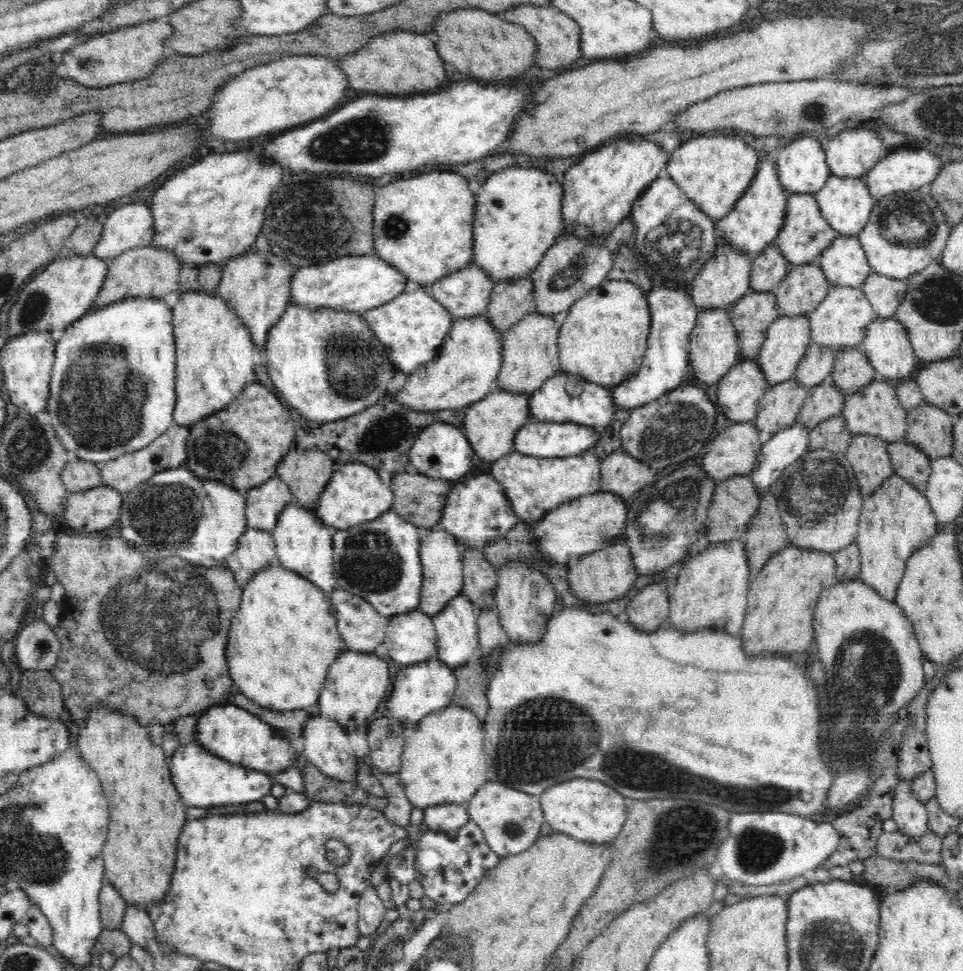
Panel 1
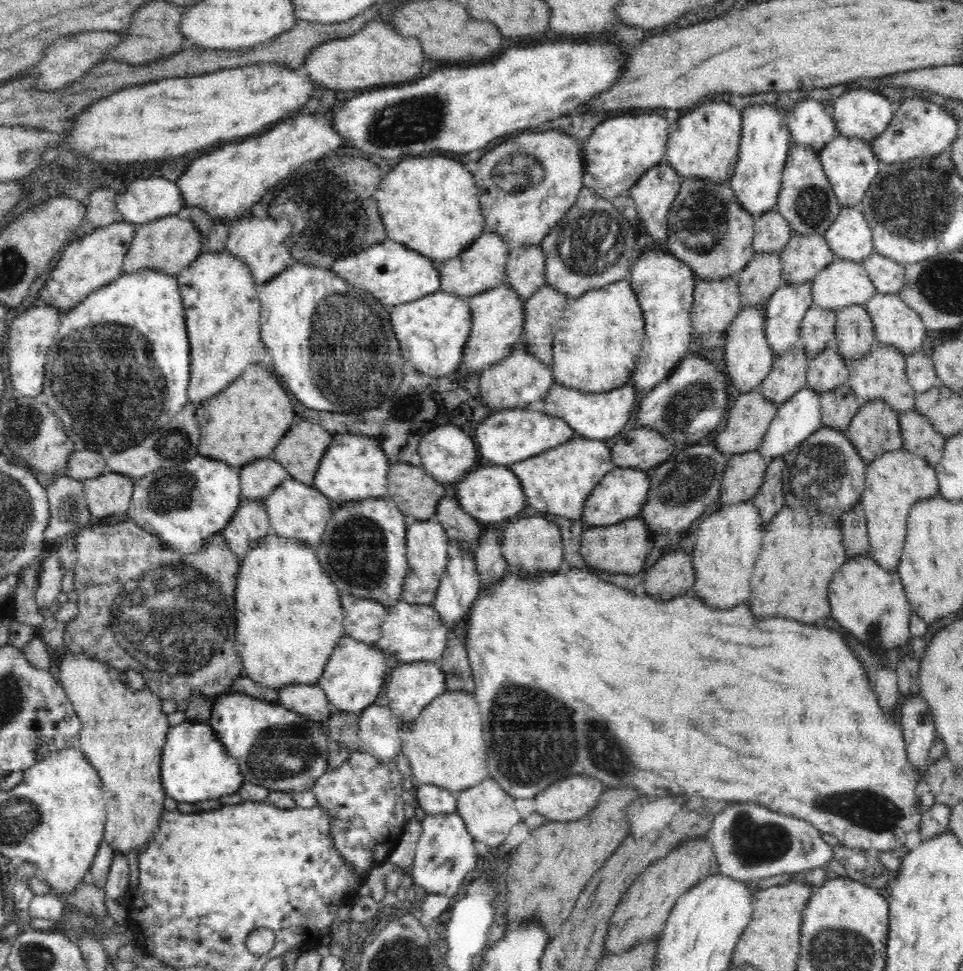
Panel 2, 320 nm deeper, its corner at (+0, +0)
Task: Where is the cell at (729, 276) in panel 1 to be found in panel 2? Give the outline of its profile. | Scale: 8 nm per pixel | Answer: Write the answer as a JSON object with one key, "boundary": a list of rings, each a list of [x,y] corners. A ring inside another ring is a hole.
{"boundary":[[[683,178],[681,187],[671,204],[667,216],[668,236],[665,240],[666,248],[683,263],[686,263],[698,279],[715,281],[737,276],[755,255],[753,247],[755,219],[754,215],[748,213],[740,205],[734,189],[726,181],[716,183],[712,179]]]}

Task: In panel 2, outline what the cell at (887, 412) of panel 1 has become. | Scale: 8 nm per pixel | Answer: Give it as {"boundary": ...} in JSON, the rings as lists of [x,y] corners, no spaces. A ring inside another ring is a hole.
{"boundary":[[[874,342],[874,348],[867,352],[866,356],[862,356],[858,360],[848,360],[847,368],[849,371],[848,386],[851,387],[853,394],[857,397],[856,400],[861,404],[882,399],[898,414],[914,408],[916,393],[908,383],[905,356],[898,349]]]}

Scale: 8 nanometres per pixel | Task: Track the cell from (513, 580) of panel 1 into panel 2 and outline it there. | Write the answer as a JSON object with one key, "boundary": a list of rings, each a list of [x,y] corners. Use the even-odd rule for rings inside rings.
{"boundary":[[[534,512],[530,516],[511,522],[502,532],[502,555],[508,563],[508,573],[530,577],[540,572],[556,572],[564,558],[560,527],[550,521],[550,516],[540,516]]]}

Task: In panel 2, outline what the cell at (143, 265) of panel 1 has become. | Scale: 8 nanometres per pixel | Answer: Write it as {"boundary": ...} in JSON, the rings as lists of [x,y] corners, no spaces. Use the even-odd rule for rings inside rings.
{"boundary":[[[178,214],[164,216],[164,218],[138,225],[136,234],[126,252],[122,270],[124,273],[131,273],[152,269],[176,276],[197,259],[201,253],[200,250],[204,247],[202,240],[204,240],[202,232],[198,231],[194,222],[182,218]]]}

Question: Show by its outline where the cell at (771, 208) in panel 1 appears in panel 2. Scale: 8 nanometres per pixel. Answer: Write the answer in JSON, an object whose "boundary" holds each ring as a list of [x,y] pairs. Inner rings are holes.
{"boundary":[[[760,103],[747,106],[741,111],[742,132],[739,144],[738,162],[729,180],[740,205],[757,217],[775,209],[782,184],[782,173],[788,160],[792,133],[785,122],[786,114],[772,104]]]}

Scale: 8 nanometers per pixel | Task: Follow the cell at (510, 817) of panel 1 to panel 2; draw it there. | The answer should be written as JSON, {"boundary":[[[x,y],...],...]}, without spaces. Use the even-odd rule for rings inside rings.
{"boundary":[[[492,778],[482,780],[476,786],[458,792],[455,812],[463,818],[467,831],[476,841],[492,848],[500,847],[510,836],[511,828],[521,819],[514,798]]]}

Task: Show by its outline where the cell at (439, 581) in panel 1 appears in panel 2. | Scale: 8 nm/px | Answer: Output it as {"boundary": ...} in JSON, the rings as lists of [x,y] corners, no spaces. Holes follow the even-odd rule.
{"boundary":[[[433,514],[426,521],[416,520],[410,524],[406,529],[405,541],[408,570],[399,600],[417,605],[432,604],[442,575],[447,568],[451,547],[449,538],[443,526],[438,522],[438,517]]]}

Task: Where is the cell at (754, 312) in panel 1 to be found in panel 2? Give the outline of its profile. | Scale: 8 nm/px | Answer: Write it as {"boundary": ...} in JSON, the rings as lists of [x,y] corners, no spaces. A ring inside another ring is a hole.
{"boundary":[[[755,253],[753,259],[738,273],[737,283],[742,306],[764,307],[767,300],[786,284],[782,278],[782,263],[778,253]]]}

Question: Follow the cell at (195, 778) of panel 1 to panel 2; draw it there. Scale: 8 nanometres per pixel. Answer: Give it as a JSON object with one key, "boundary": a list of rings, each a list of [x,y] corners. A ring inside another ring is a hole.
{"boundary":[[[182,721],[169,728],[162,750],[161,778],[164,792],[180,802],[198,802],[234,794],[244,784],[238,761],[230,756],[210,723]]]}

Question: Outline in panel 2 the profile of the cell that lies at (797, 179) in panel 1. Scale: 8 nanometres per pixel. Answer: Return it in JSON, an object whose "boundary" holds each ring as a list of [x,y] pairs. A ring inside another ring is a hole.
{"boundary":[[[814,99],[800,100],[794,108],[790,109],[785,116],[786,125],[792,133],[792,142],[798,143],[804,147],[810,147],[815,152],[822,152],[821,150],[838,135],[838,127],[836,121],[829,113],[829,109],[822,103]]]}

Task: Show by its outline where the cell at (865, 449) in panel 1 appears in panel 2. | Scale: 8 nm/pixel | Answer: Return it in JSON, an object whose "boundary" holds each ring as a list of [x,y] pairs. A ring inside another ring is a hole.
{"boundary":[[[882,399],[862,404],[845,436],[868,464],[878,455],[903,446],[899,414]]]}

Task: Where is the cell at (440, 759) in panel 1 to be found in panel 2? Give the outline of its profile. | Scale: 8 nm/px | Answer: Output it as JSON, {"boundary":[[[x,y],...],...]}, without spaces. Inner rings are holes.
{"boundary":[[[446,690],[422,709],[406,728],[403,741],[415,785],[436,785],[458,793],[488,779],[480,714],[475,695],[464,691]]]}

